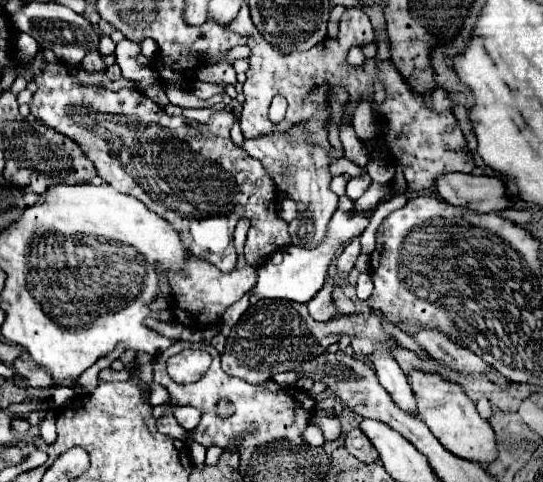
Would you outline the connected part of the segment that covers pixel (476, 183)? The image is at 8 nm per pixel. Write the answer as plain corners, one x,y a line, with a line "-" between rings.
442,173
432,191
452,205
462,205
478,213
496,213
510,207
504,185
498,177
470,173

